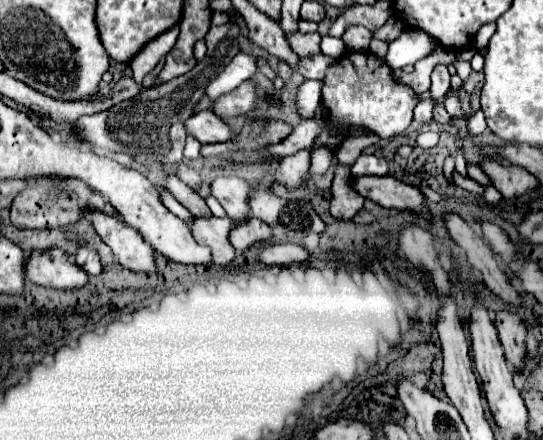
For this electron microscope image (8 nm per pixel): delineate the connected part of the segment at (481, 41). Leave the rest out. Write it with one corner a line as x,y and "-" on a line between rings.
494,22
484,24
484,26
476,32
476,36
474,36
474,46
476,46
478,50
486,48
486,46
488,46
488,40
490,40
492,34
494,34
494,30
496,30
496,24
494,24

